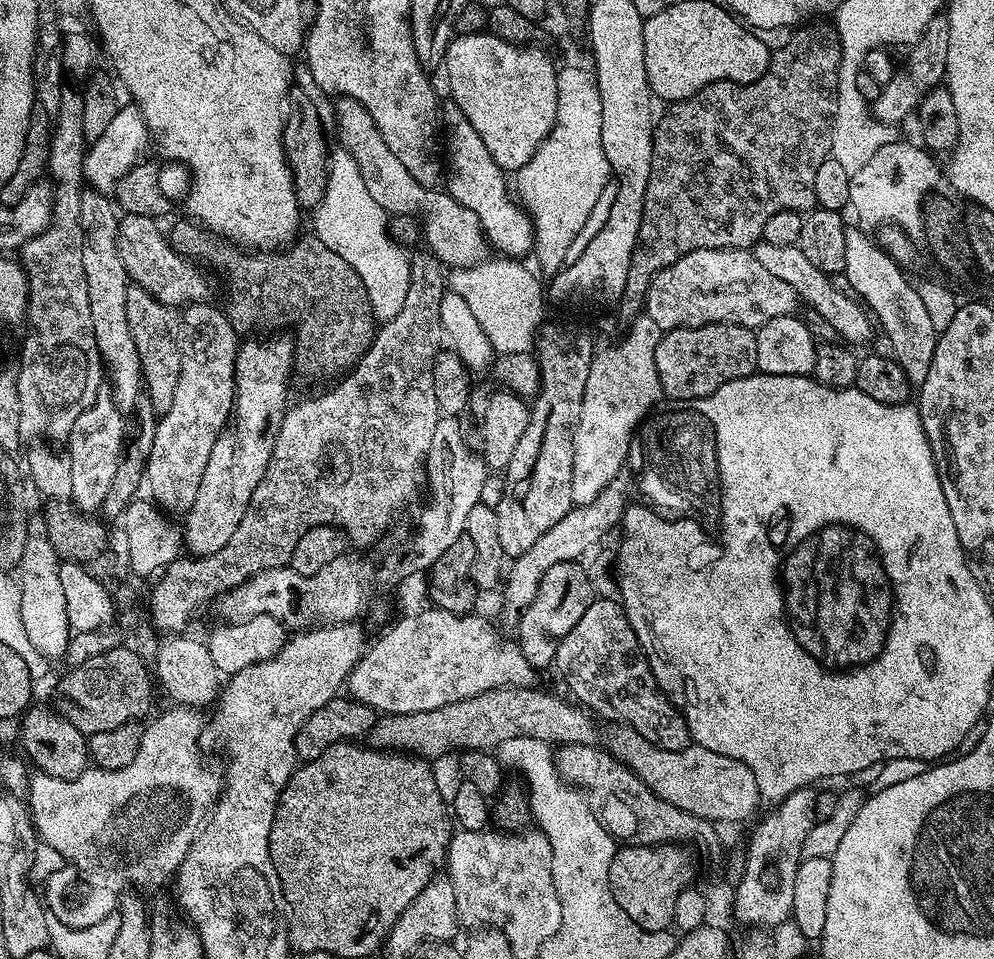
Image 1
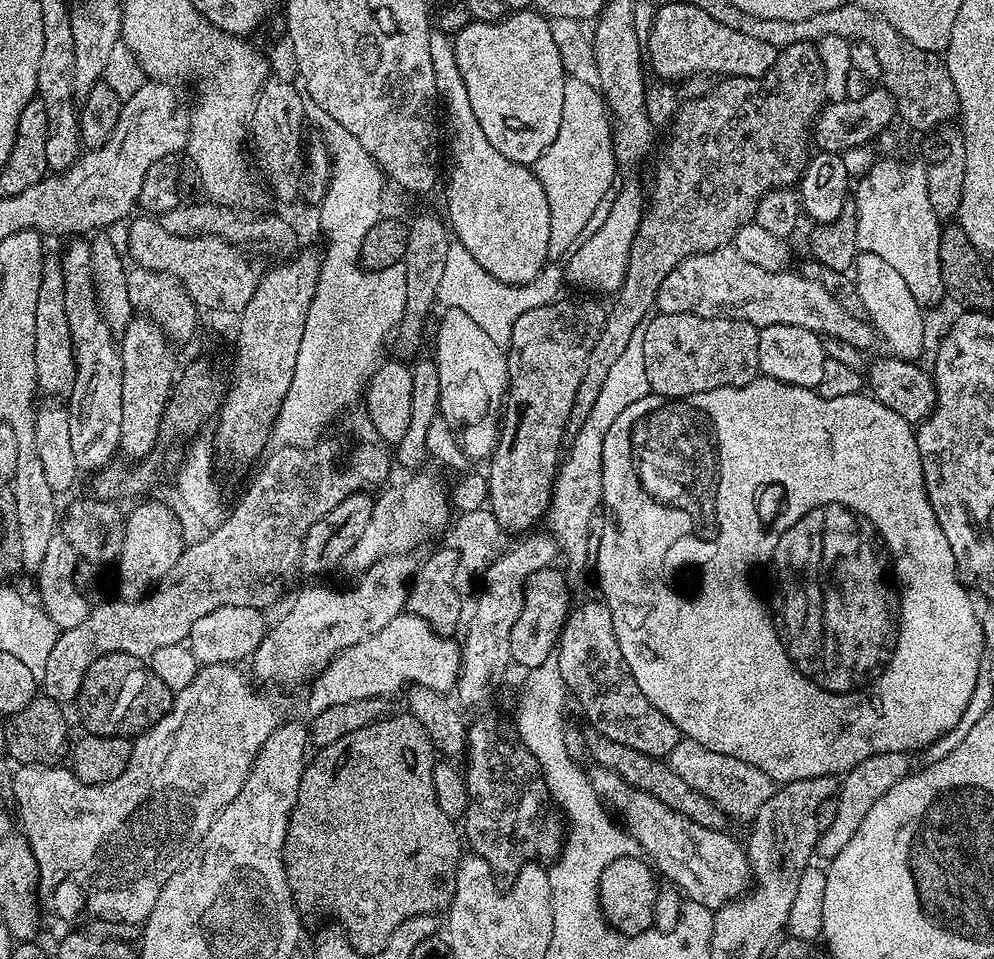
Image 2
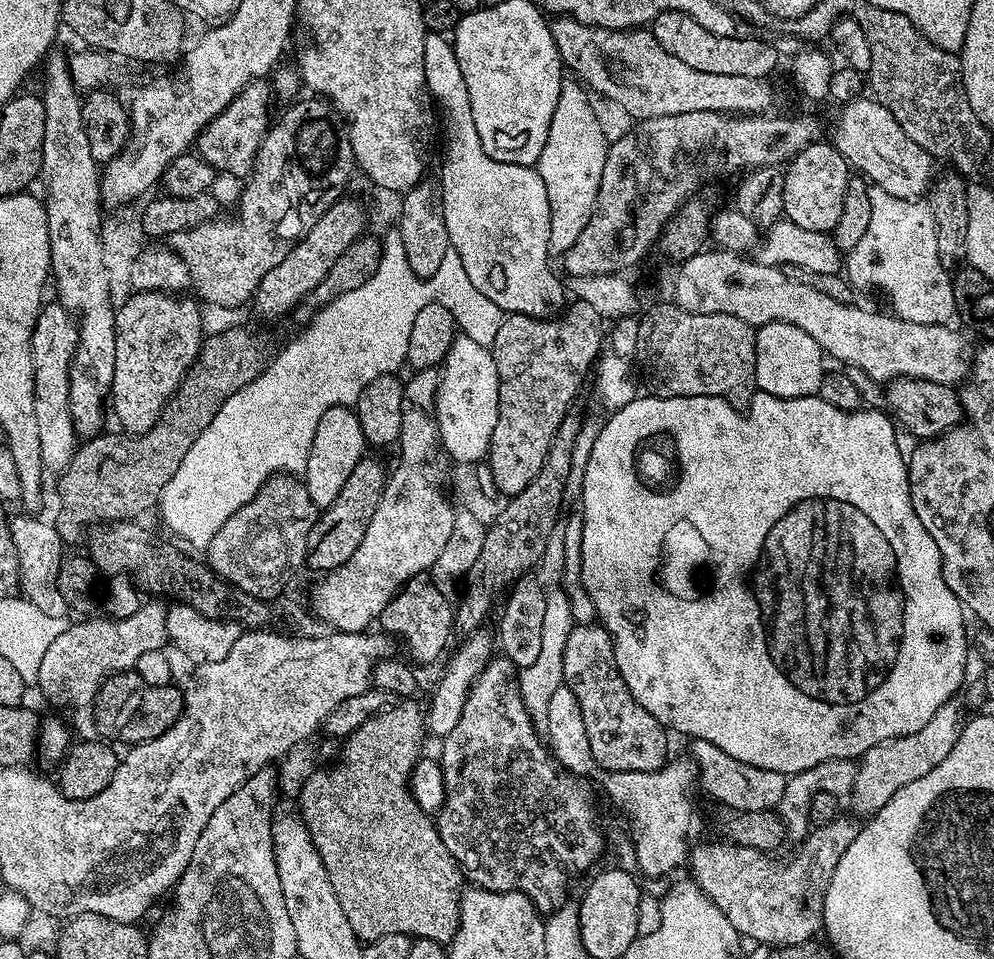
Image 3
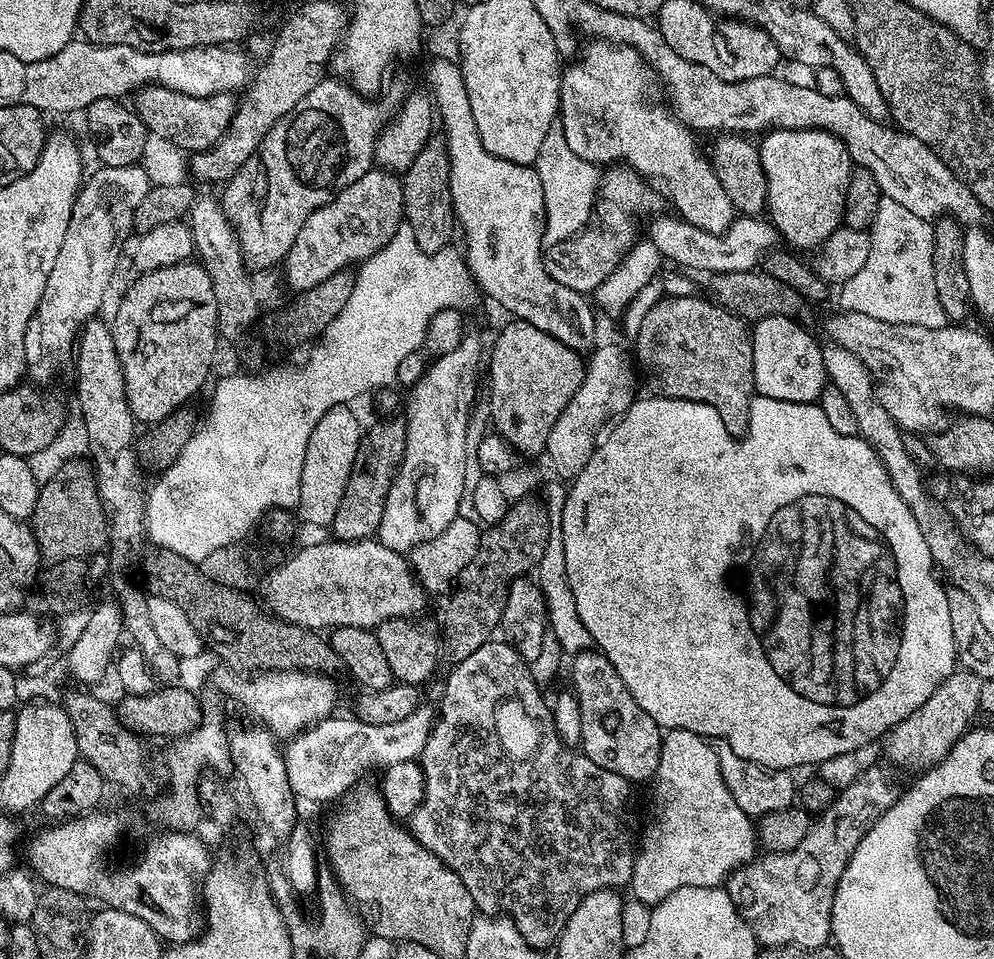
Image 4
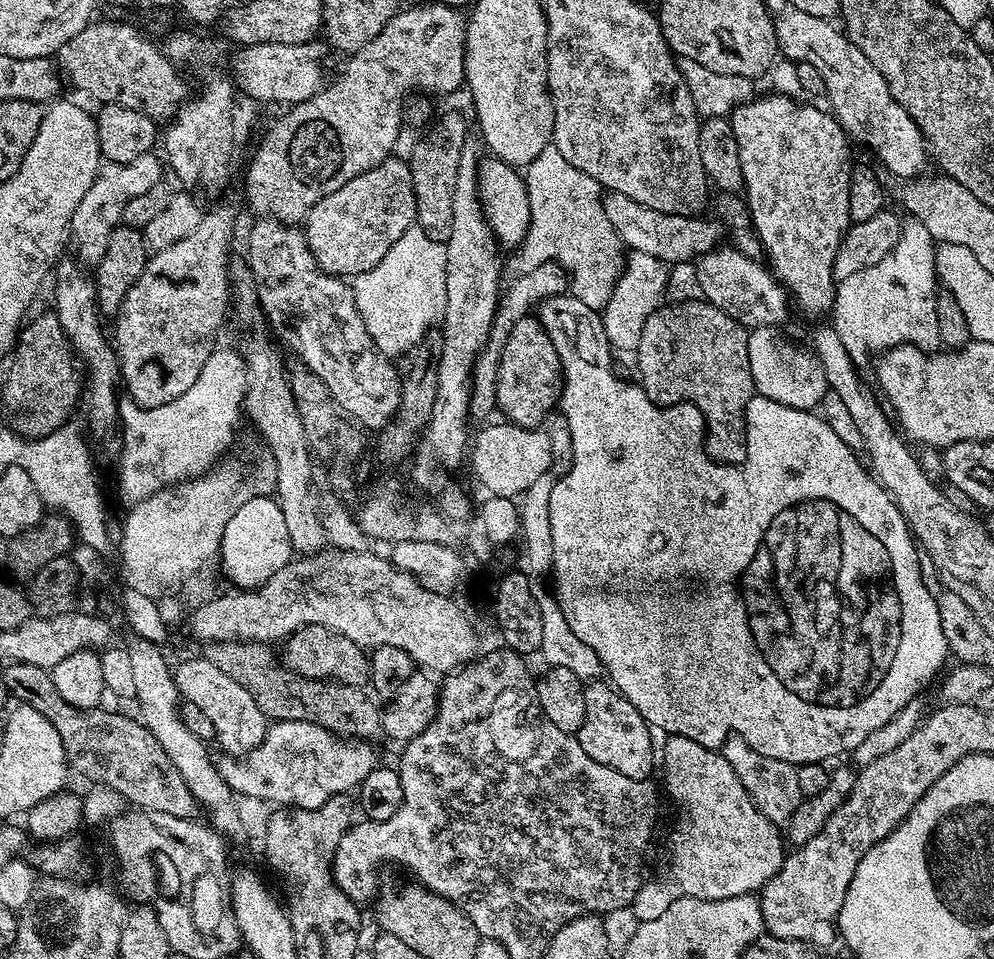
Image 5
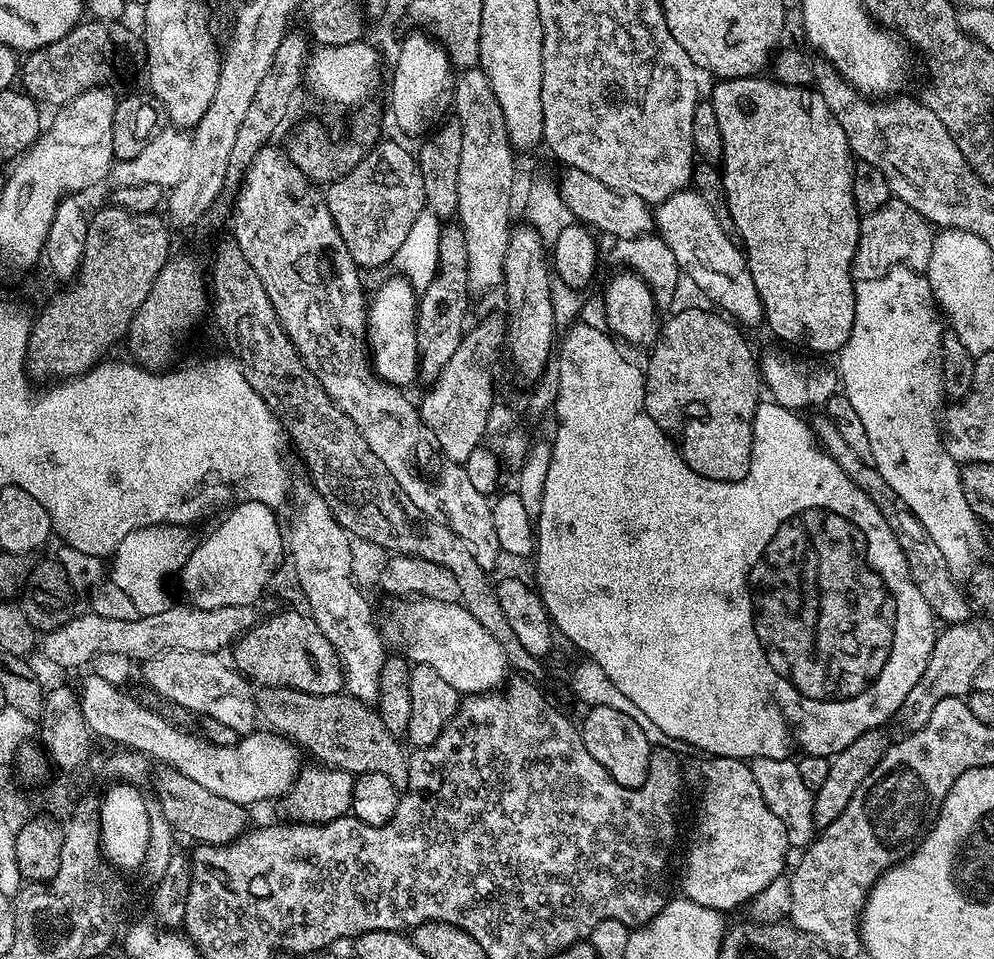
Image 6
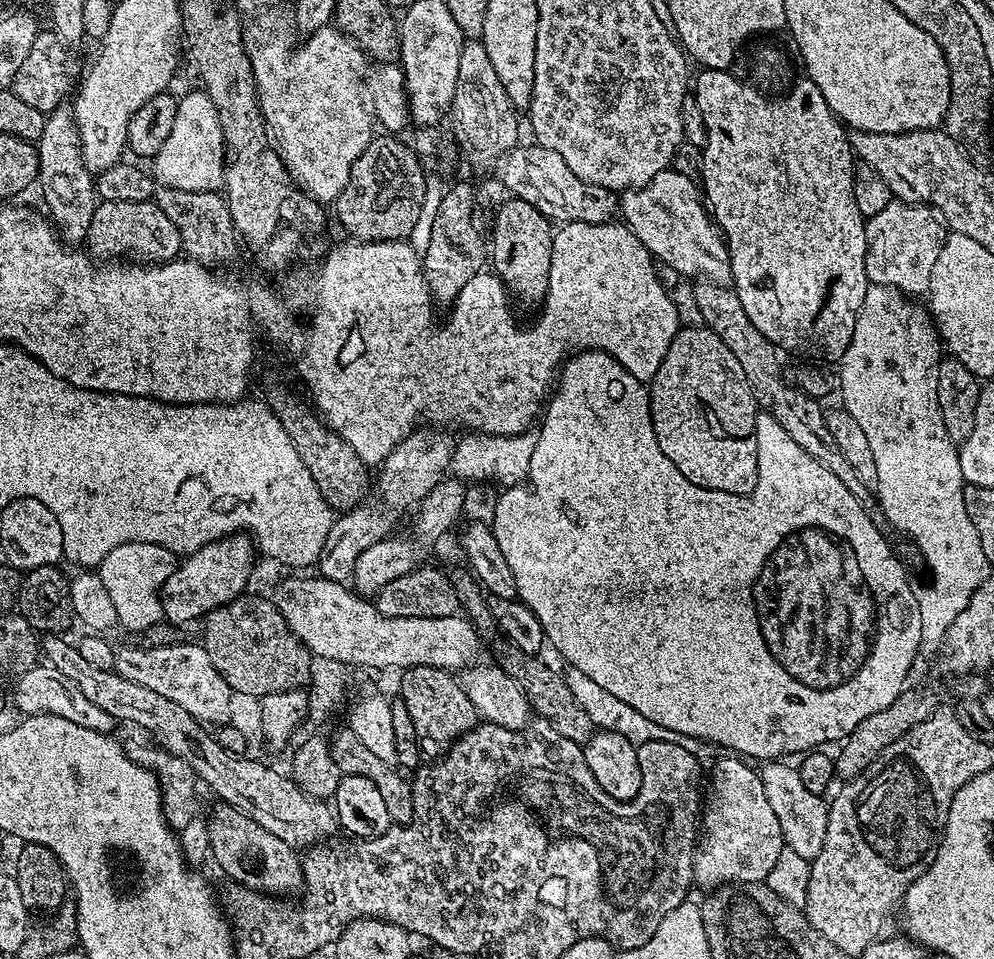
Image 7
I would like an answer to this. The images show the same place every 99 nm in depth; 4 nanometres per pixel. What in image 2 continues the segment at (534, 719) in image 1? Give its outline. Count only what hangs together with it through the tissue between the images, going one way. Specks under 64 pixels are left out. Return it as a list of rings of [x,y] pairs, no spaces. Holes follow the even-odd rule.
[[[591,730],[584,732],[584,747],[587,755],[596,759],[595,763],[602,768],[608,768],[614,774],[618,774],[627,784],[635,788],[641,788],[643,792],[652,792],[658,802],[666,802],[670,810],[678,810],[678,814],[686,814],[690,822],[698,822],[698,826],[706,826],[710,830],[725,831],[730,824],[730,817],[721,808],[714,806],[706,794],[698,794],[694,786],[690,786],[674,774],[674,770],[668,767],[663,759],[647,756],[638,750],[630,750],[630,746],[622,746],[622,742],[614,742],[614,738],[606,738],[602,734]]]

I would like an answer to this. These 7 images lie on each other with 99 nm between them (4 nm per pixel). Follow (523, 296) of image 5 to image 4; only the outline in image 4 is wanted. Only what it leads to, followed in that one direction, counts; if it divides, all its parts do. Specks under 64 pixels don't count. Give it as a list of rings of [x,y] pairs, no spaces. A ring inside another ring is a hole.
[[[609,167],[600,177],[600,190],[590,221],[591,226],[570,240],[547,245],[544,248],[544,267],[554,279],[562,282],[562,286],[592,294],[596,287],[619,267],[620,261],[636,244],[636,216],[651,217],[659,213],[660,200],[662,204],[661,193],[633,168]]]

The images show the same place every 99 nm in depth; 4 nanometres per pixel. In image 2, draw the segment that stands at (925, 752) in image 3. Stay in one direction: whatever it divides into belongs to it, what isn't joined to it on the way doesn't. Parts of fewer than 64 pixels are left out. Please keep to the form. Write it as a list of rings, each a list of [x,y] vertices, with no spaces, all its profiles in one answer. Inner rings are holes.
[[[907,752],[874,754],[874,758],[866,758],[858,762],[858,766],[854,766],[852,771],[843,777],[836,796],[838,815],[835,816],[831,826],[822,829],[820,837],[816,840],[815,855],[817,857],[821,856],[824,862],[831,862],[838,854],[842,854],[846,842],[850,842],[858,826],[862,826],[862,821],[866,818],[870,806],[874,806],[874,802],[878,802],[878,798],[882,798],[886,790],[890,790],[890,786],[894,786],[903,776],[913,771],[914,764],[908,760],[911,759]]]

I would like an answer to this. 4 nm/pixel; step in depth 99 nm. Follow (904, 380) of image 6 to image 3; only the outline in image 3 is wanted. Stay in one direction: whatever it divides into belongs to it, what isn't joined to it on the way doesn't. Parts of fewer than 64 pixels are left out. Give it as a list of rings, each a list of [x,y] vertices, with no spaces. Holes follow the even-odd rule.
[[[875,186],[869,187],[870,194],[870,226],[866,234],[854,246],[854,250],[846,256],[846,278],[857,290],[877,288],[884,292],[893,313],[906,322],[919,324],[948,324],[951,316],[957,315],[952,289],[952,276],[949,269],[942,266],[938,258],[938,234],[934,226],[934,218],[930,218],[927,203],[919,199],[907,200],[896,198],[886,190]]]

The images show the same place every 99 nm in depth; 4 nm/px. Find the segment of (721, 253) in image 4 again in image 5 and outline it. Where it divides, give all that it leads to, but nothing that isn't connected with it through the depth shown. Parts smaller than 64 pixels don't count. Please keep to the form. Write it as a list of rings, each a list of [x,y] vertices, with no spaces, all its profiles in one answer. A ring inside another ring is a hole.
[[[608,192],[603,201],[606,218],[610,218],[610,226],[614,226],[616,233],[621,236],[625,249],[653,255],[669,266],[684,261],[692,262],[707,252],[713,252],[721,247],[726,236],[724,225],[715,218],[700,220],[704,218],[650,210],[650,206],[642,206],[642,202],[634,202],[634,198],[617,192]]]

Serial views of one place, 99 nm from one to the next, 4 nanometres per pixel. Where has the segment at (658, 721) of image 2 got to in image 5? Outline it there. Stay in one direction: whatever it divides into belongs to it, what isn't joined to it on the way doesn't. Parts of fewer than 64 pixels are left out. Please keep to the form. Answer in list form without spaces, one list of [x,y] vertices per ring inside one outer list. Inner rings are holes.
[[[599,678],[585,683],[583,688],[584,721],[578,731],[582,750],[586,750],[594,762],[602,762],[602,766],[610,766],[610,770],[618,770],[618,774],[626,774],[626,778],[649,779],[653,775],[654,732],[648,721],[642,718],[642,714],[638,714],[638,710],[611,683]]]

